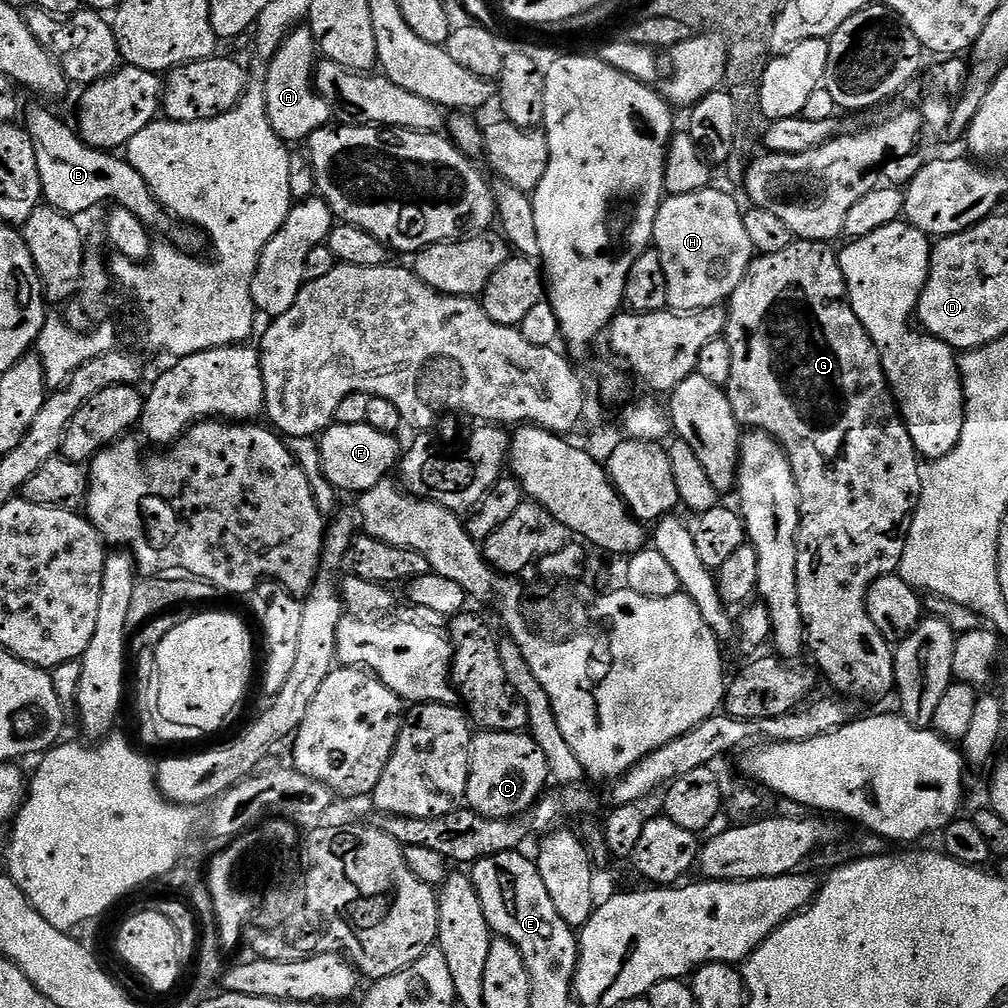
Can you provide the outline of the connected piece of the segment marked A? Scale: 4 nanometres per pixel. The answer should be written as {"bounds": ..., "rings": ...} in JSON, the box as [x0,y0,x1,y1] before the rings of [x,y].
{"bounds":[262,26,333,142],"rings":[[[297,26],[293,28],[280,44],[276,55],[267,61],[268,73],[262,76],[264,82],[264,93],[266,94],[266,114],[270,118],[270,126],[274,126],[274,134],[278,134],[281,140],[293,142],[292,140],[307,141],[308,137],[314,135],[319,128],[327,128],[333,123],[332,105],[323,100],[316,90],[314,79],[314,61],[317,59],[318,49],[316,39],[312,36],[311,28]]]}

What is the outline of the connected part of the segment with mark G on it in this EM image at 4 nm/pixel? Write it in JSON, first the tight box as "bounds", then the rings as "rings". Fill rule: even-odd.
{"bounds":[723,239,920,700],"rings":[[[793,239],[786,250],[778,250],[778,254],[769,256],[757,255],[752,265],[746,270],[742,282],[738,282],[738,290],[726,301],[728,325],[724,327],[723,339],[730,346],[730,382],[726,386],[730,406],[734,410],[734,418],[745,429],[769,432],[788,456],[792,473],[796,476],[796,485],[800,491],[800,529],[796,535],[796,565],[798,566],[798,606],[802,610],[806,648],[816,655],[815,667],[820,667],[819,675],[832,683],[831,691],[844,698],[857,696],[860,700],[880,700],[883,696],[891,697],[894,692],[894,648],[889,640],[878,634],[878,626],[870,622],[870,614],[866,610],[865,598],[870,586],[879,576],[891,576],[902,562],[904,547],[908,541],[908,531],[912,525],[912,515],[920,501],[920,466],[914,442],[906,430],[904,420],[892,399],[892,391],[888,389],[886,374],[882,370],[882,362],[870,334],[858,322],[858,314],[848,301],[848,287],[842,274],[842,266],[837,249],[828,242],[819,240]]]}

